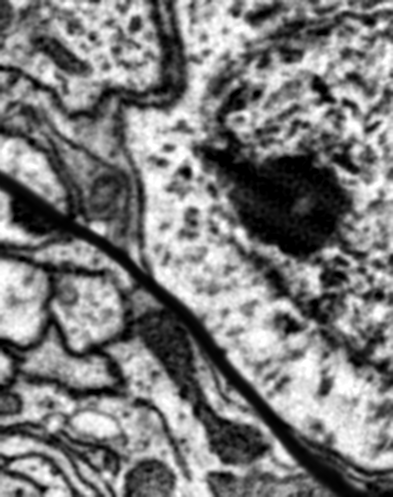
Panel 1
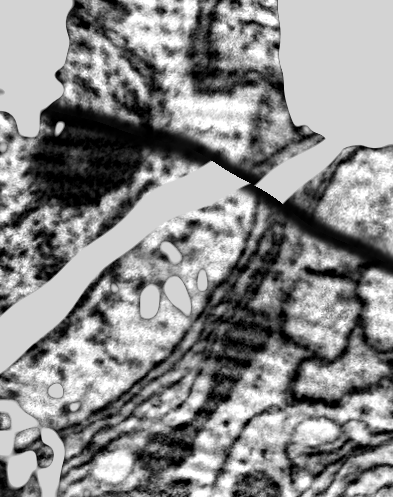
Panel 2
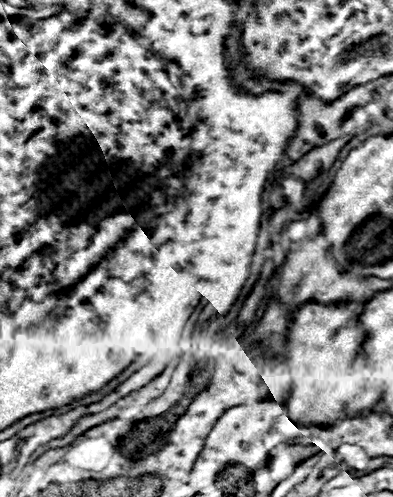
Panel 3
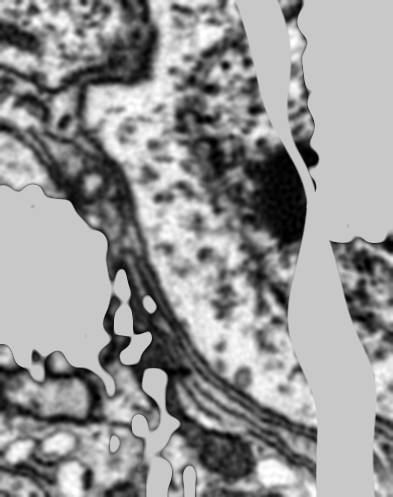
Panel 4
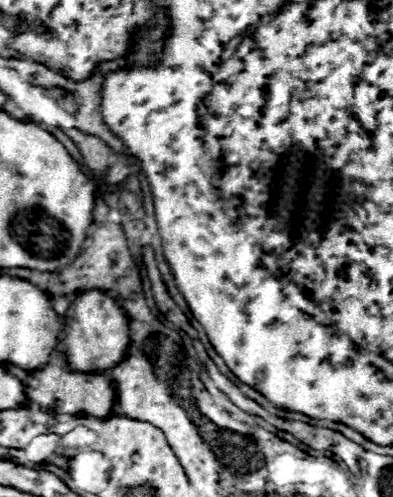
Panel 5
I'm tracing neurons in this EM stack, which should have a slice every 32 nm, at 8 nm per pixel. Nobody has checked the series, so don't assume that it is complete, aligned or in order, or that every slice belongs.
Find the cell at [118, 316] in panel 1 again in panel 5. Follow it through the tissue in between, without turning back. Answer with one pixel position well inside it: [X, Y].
[96, 336]

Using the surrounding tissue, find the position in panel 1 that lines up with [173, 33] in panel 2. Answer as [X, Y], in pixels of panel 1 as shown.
[197, 41]

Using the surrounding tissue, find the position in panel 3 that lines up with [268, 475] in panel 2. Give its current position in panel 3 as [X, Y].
[247, 464]

